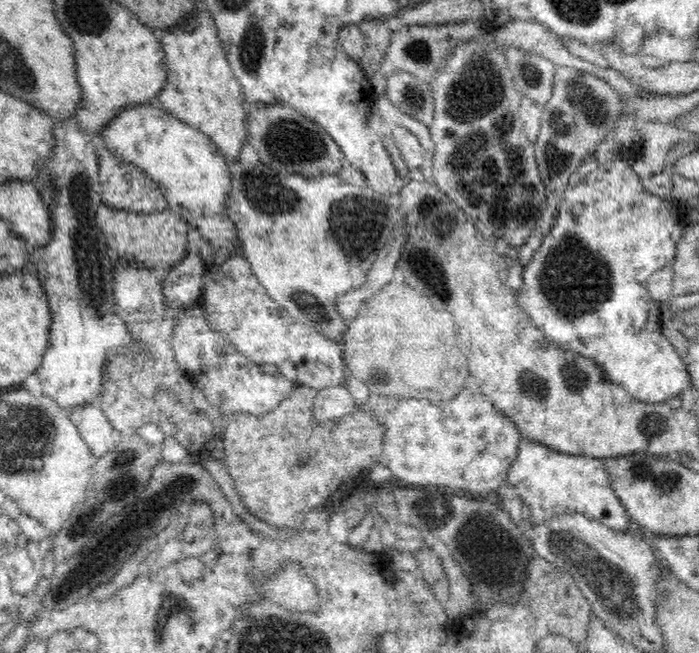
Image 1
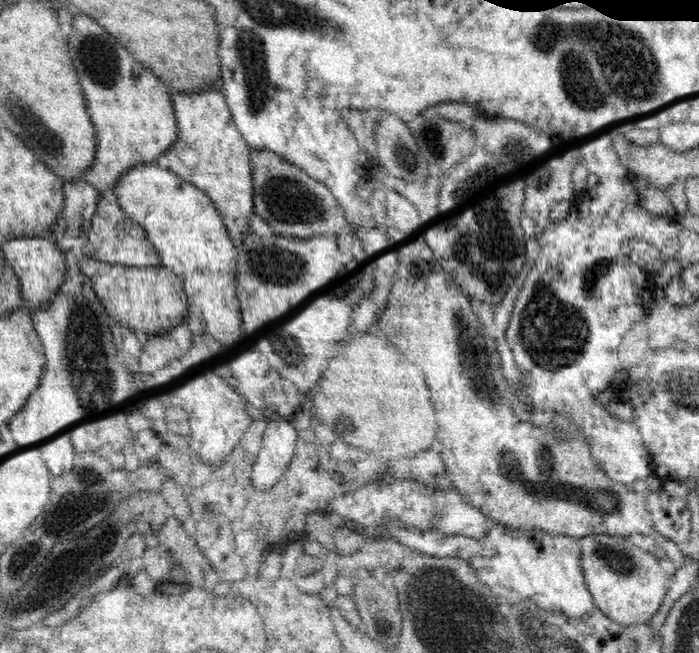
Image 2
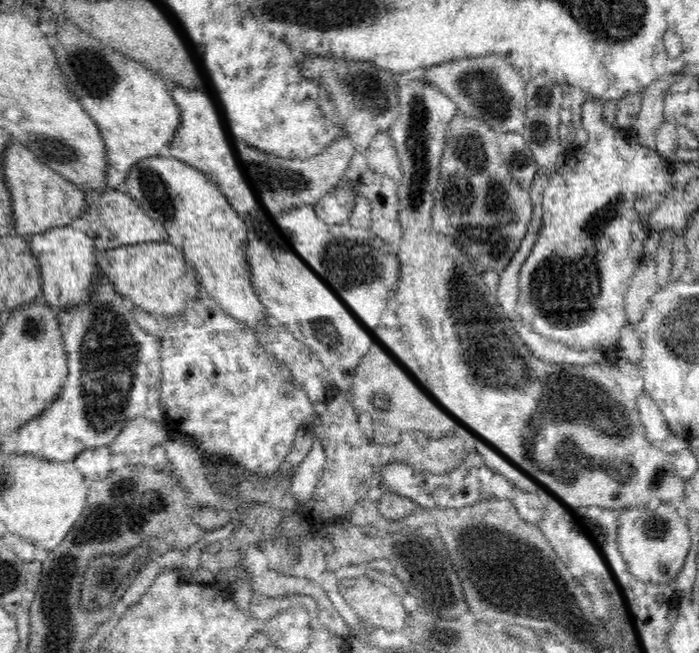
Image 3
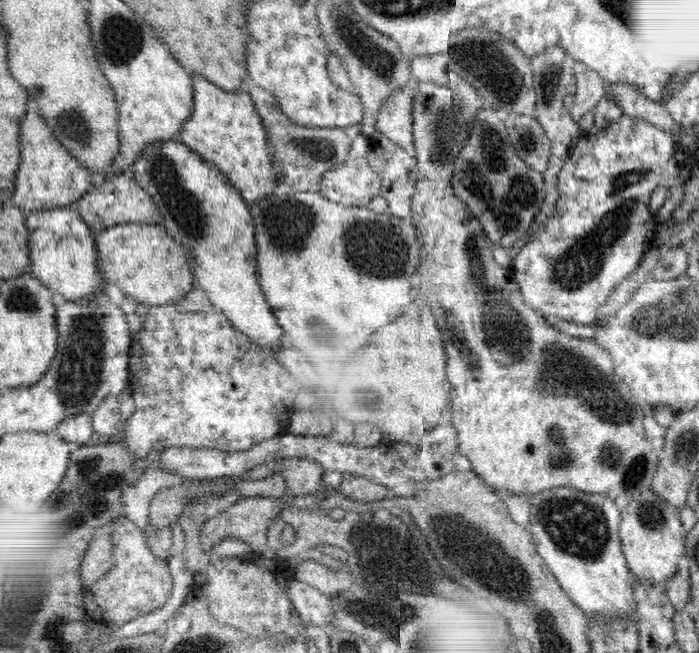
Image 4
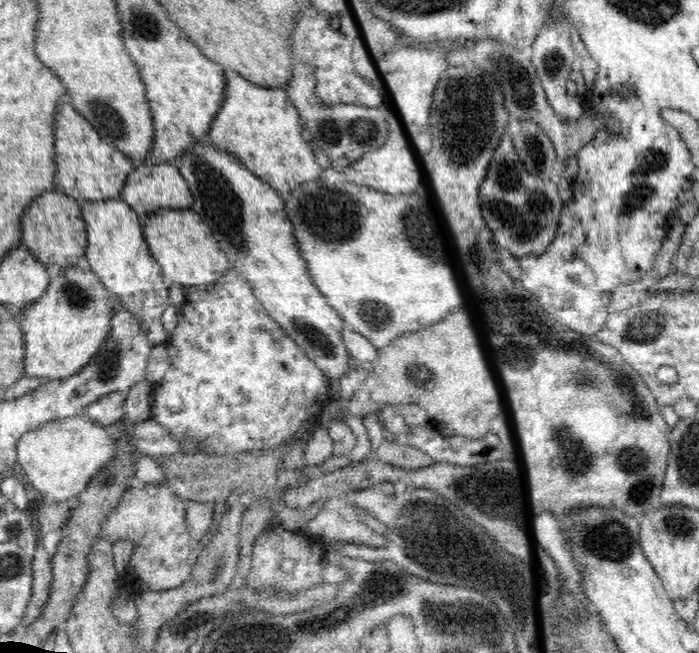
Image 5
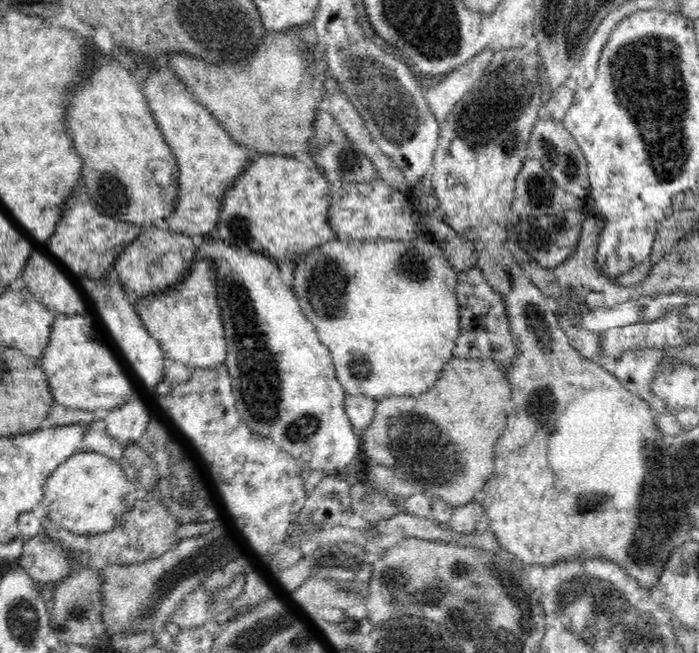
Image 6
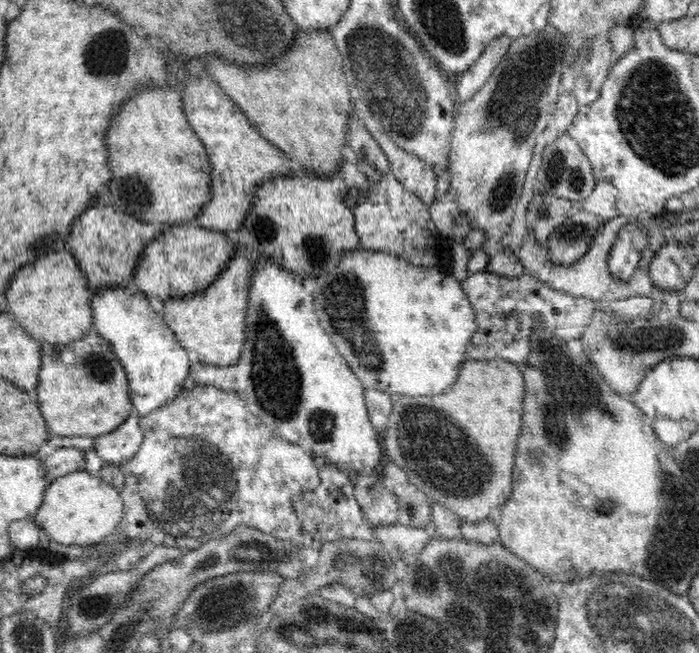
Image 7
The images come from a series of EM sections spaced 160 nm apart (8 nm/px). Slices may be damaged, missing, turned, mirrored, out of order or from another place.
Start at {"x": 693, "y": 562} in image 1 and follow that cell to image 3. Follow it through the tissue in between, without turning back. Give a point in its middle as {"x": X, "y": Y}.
{"x": 689, "y": 640}

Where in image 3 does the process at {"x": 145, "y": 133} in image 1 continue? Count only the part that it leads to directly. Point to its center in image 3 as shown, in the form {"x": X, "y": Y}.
{"x": 199, "y": 221}

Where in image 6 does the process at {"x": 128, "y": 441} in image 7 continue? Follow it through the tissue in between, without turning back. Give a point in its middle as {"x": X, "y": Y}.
{"x": 129, "y": 423}

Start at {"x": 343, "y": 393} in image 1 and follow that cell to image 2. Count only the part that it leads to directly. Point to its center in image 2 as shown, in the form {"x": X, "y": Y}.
{"x": 280, "y": 438}

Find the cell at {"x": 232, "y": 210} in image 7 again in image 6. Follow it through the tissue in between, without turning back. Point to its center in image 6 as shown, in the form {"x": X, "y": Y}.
{"x": 209, "y": 162}

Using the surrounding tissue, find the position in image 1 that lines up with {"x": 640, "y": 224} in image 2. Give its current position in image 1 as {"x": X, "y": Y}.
{"x": 665, "y": 156}

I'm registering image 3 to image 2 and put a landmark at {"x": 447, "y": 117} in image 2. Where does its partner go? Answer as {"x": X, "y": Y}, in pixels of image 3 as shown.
{"x": 417, "y": 65}

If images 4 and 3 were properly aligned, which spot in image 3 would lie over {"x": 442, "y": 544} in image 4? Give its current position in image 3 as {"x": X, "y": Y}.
{"x": 483, "y": 563}

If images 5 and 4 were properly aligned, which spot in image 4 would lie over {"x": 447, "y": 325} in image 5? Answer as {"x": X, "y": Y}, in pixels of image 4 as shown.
{"x": 400, "y": 348}

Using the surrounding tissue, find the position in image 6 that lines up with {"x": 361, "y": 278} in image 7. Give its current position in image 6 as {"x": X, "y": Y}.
{"x": 359, "y": 279}

